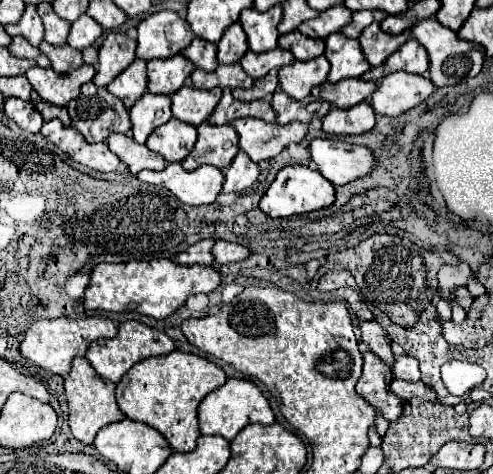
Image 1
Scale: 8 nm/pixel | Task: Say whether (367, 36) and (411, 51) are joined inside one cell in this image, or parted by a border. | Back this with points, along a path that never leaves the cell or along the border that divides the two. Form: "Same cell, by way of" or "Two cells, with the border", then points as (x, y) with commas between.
Two cells, with the border (371, 67), (378, 67), (381, 63), (384, 63), (387, 57), (390, 57), (397, 49), (400, 49), (411, 37)

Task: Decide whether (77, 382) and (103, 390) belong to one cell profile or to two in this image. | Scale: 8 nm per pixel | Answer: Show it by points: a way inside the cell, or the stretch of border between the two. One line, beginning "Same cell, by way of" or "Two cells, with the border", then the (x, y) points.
Same cell, by way of (84, 390)

